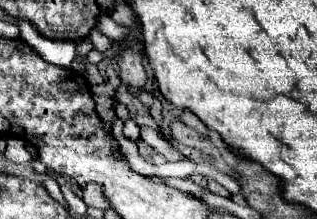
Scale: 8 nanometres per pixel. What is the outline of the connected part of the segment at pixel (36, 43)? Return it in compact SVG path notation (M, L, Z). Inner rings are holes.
M19 20L19 30L21 30L21 38L33 46L41 58L45 58L49 64L61 66L61 68L69 68L69 64L75 58L76 43L71 40L49 40L45 36L41 36L33 26L29 26L27 22Z

